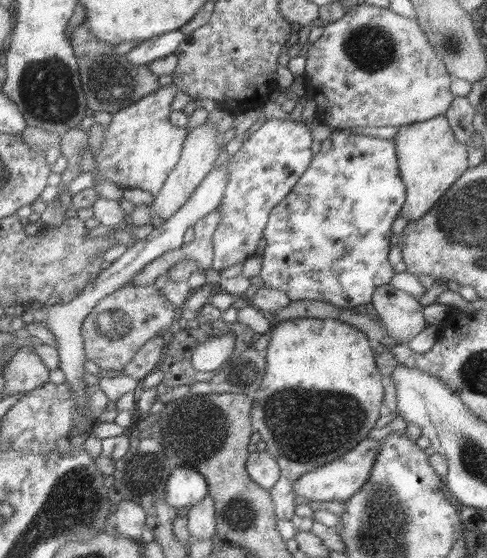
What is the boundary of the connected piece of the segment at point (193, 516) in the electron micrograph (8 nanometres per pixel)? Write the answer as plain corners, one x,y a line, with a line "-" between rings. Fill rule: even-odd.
212,493
204,501
194,505
190,512
190,529
192,529
192,542
212,539
218,531
218,516
216,499

